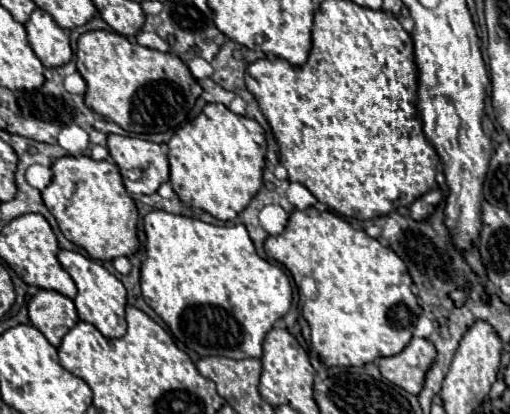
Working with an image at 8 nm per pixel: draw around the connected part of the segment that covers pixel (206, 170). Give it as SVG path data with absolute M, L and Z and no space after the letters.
M221 103L205 105L201 115L181 127L169 143L169 165L171 175L169 183L173 191L179 195L179 199L195 209L207 211L219 221L231 221L235 219L255 197L255 193L263 185L263 167L265 167L265 153L267 153L267 141L263 127L249 117L235 115Z

